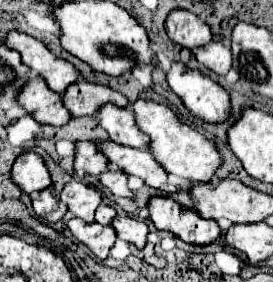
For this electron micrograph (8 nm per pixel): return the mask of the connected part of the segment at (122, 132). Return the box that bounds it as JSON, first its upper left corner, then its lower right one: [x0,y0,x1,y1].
[96,104,146,148]

